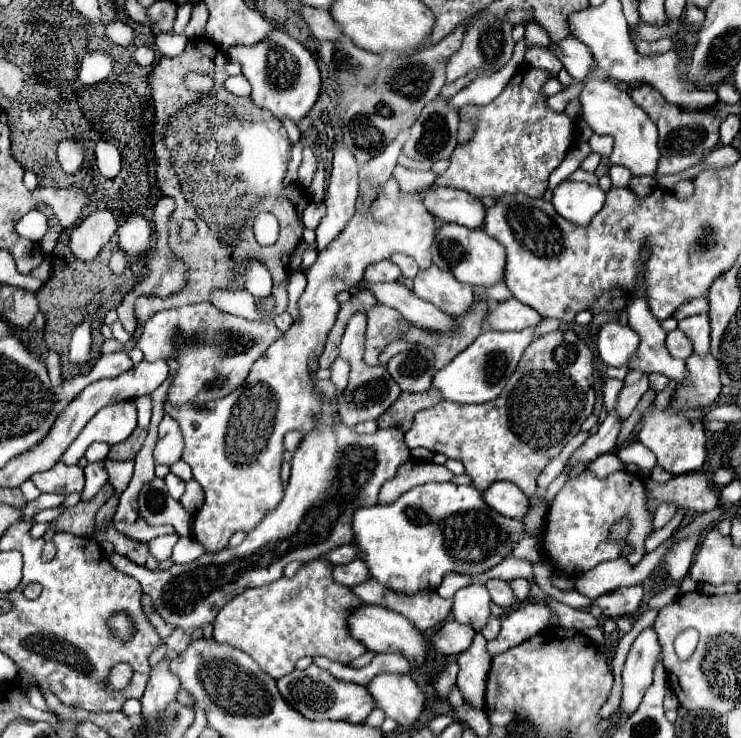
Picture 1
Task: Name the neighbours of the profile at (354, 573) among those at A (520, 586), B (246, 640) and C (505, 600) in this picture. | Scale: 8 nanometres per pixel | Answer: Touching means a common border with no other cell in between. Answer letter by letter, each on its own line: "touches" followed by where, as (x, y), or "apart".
A: apart
B: touches (336, 581)
C: apart

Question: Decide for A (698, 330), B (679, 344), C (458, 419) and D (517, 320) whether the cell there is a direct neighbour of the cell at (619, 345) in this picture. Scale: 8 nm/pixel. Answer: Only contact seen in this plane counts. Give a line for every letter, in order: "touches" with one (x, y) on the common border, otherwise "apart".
A: apart
B: apart
C: touches (594, 354)
D: apart

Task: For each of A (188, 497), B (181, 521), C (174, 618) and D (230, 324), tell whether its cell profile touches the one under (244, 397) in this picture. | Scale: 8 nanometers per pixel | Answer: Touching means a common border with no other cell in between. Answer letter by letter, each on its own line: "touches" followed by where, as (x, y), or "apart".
A: touches (203, 495)
B: touches (191, 526)
C: touches (268, 512)
D: touches (227, 394)

